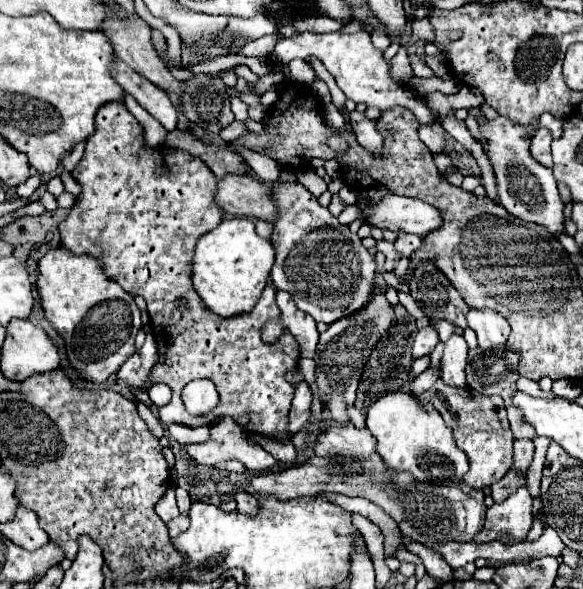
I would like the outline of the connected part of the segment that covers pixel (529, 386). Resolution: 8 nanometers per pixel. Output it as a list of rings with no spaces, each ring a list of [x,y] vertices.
[[[521,377],[517,381],[516,385],[518,390],[522,390],[523,392],[530,394],[530,396],[540,398],[554,398],[554,396],[556,396],[556,394],[553,393],[552,391],[550,392],[542,391],[537,382],[534,382],[524,377]]]

